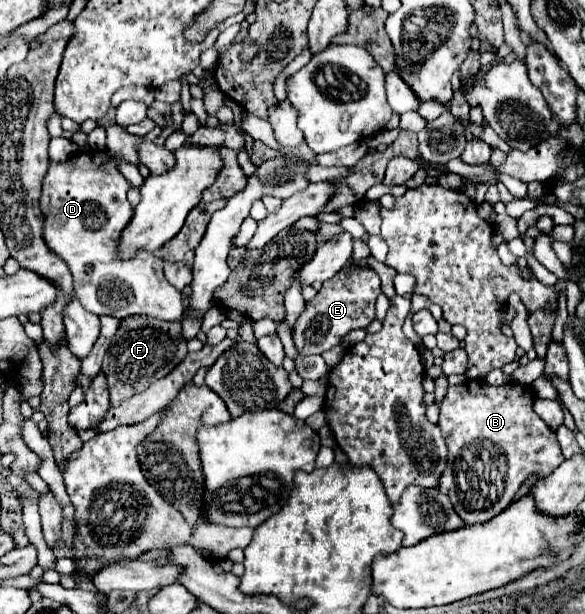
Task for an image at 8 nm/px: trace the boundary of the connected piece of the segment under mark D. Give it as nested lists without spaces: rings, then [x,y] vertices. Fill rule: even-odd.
[[[115,124],[107,128],[105,150],[91,154],[91,156],[83,154],[83,156],[71,156],[63,162],[49,162],[49,170],[43,178],[43,188],[41,188],[41,198],[39,198],[39,208],[45,216],[43,240],[49,246],[49,250],[57,254],[69,266],[75,278],[75,296],[85,306],[85,310],[91,310],[97,316],[107,314],[107,316],[127,318],[135,314],[147,314],[159,320],[181,320],[183,310],[185,310],[183,296],[175,286],[171,286],[165,280],[163,258],[149,254],[149,252],[139,252],[133,260],[117,260],[115,256],[117,240],[133,216],[133,208],[127,200],[127,190],[131,188],[131,184],[119,172],[119,164],[123,160],[139,164],[139,154],[135,146],[139,146],[141,140],[143,140],[141,136],[133,136]]]

